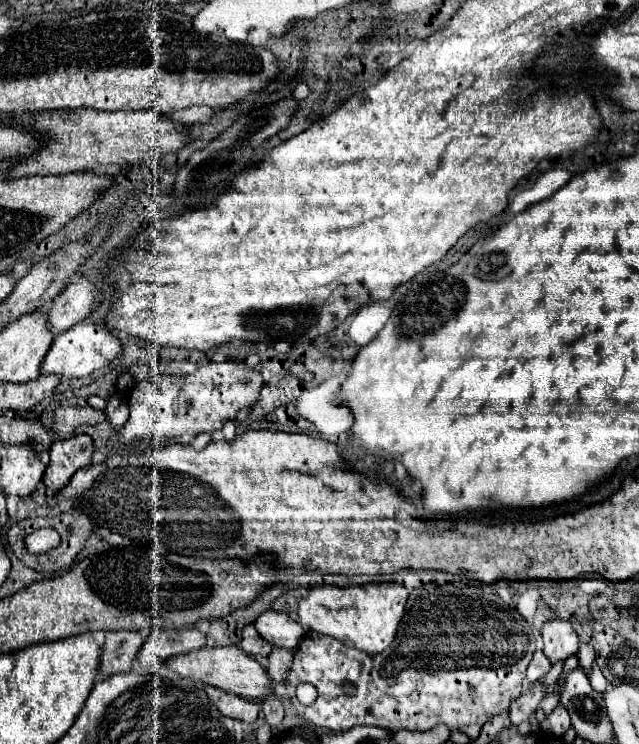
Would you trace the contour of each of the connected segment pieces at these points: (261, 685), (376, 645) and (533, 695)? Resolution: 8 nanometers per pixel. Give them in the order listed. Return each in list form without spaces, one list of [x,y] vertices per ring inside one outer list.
[[[203,647],[199,651],[191,651],[187,655],[179,655],[167,663],[169,669],[179,673],[181,677],[191,677],[193,681],[201,681],[205,685],[213,685],[223,689],[231,695],[251,699],[251,701],[265,701],[273,693],[273,681],[267,669],[249,653],[241,651],[239,647]]]
[[[397,583],[387,585],[357,585],[357,587],[313,587],[305,599],[299,601],[299,623],[305,631],[331,635],[347,647],[377,655],[387,649],[397,633],[399,621],[405,613],[407,589]]]
[[[533,683],[533,685],[525,687],[523,693],[515,701],[511,701],[511,707],[509,707],[511,723],[519,725],[519,723],[527,721],[535,713],[535,709],[539,707],[541,699],[543,699],[543,685],[541,683]]]

